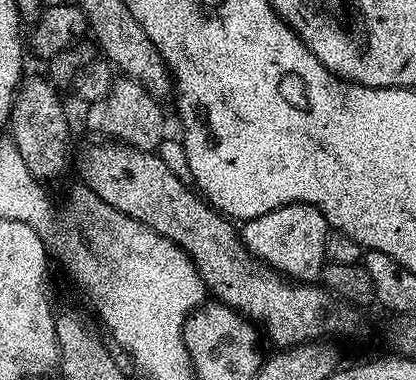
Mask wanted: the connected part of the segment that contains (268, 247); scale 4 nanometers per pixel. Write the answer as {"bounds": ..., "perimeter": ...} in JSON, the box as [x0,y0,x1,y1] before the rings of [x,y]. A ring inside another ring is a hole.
{"bounds":[240,202,328,283],"perimeter":[[[293,202],[287,206],[276,208],[272,212],[264,212],[264,216],[245,219],[241,223],[240,233],[242,243],[246,245],[247,250],[259,258],[279,274],[295,281],[317,283],[322,277],[322,267],[327,265],[326,261],[326,235],[328,227],[326,218],[316,209],[315,206],[309,206],[303,202]]]}

